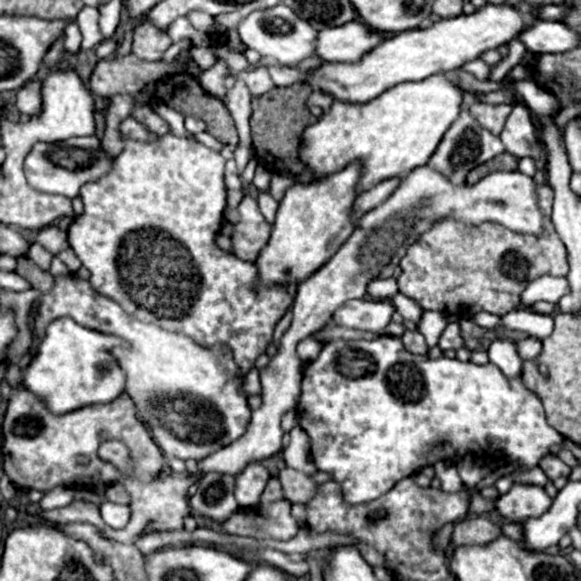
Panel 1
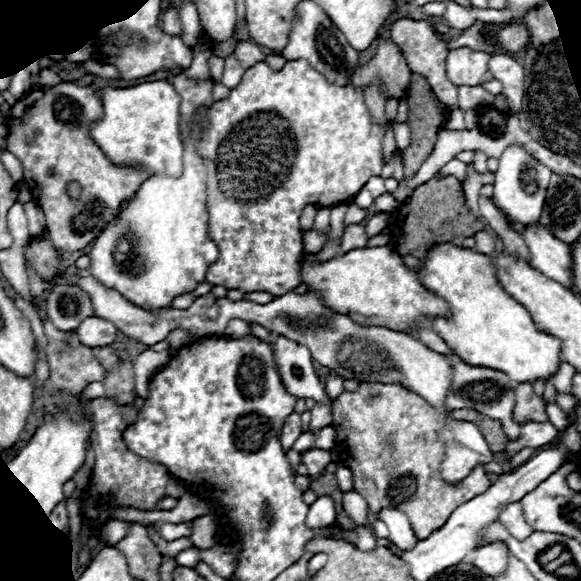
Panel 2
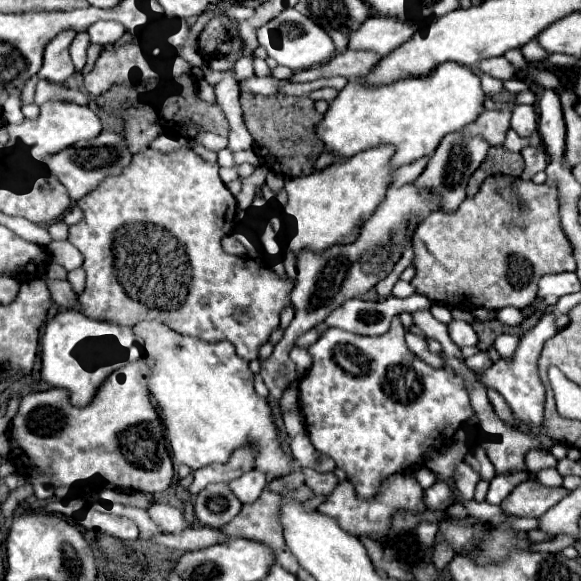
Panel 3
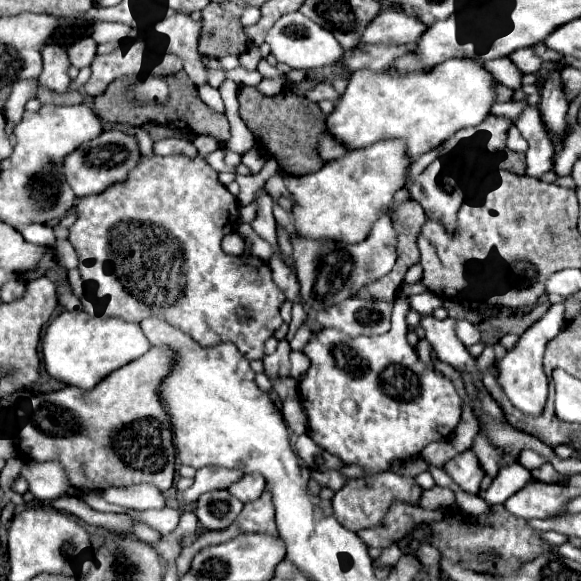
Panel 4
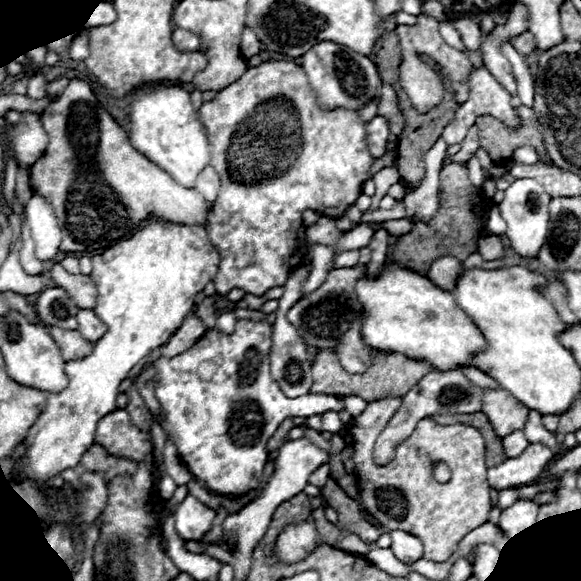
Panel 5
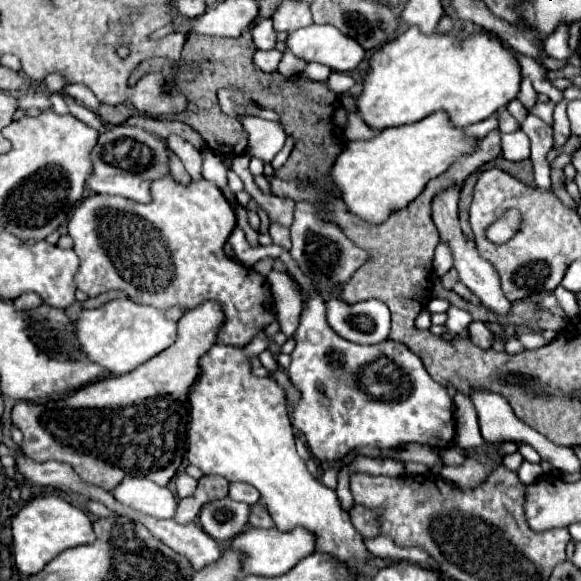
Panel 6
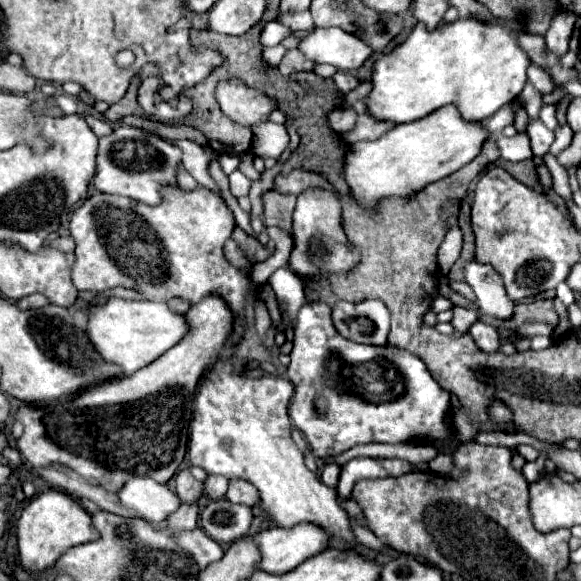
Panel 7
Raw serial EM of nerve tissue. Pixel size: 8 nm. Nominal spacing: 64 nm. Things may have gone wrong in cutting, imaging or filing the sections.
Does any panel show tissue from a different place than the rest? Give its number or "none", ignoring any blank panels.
none

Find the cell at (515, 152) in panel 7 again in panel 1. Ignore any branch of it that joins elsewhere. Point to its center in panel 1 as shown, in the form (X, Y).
(466, 145)

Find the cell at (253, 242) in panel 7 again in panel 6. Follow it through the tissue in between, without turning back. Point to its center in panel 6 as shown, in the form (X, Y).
(352, 395)

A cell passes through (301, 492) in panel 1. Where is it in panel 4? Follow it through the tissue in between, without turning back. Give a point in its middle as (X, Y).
(335, 480)

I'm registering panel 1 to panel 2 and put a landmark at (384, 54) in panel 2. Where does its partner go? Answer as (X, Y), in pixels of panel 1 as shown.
(112, 110)

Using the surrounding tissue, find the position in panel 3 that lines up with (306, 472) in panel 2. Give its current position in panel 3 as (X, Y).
(463, 349)

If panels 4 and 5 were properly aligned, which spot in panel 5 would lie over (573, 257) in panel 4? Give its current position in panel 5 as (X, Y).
(428, 539)

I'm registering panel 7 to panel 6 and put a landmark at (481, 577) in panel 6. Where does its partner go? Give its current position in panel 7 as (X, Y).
(481, 577)

